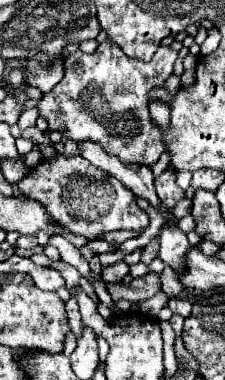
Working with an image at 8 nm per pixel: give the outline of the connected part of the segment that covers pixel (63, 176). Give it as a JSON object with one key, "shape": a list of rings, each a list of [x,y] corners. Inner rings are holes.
{"shape":[[[55,155],[45,159],[17,187],[29,199],[39,201],[53,221],[75,235],[89,239],[111,231],[143,231],[143,211],[137,207],[135,195],[83,157]]]}

